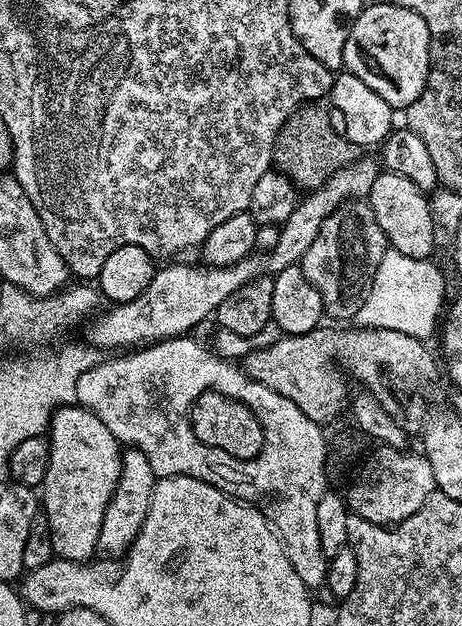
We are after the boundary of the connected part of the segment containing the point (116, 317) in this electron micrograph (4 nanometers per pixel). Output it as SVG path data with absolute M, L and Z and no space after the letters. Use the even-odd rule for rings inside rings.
M360 158L346 168L337 170L337 174L330 176L320 188L308 191L304 195L307 197L304 200L302 197L296 203L295 212L289 214L289 218L279 228L277 246L273 246L266 254L252 254L241 258L236 264L227 264L224 268L200 266L198 263L175 264L179 262L168 263L171 264L168 268L160 267L149 286L145 286L145 290L140 296L133 298L133 302L108 307L108 312L100 311L90 321L92 324L87 328L87 336L92 341L88 341L101 350L131 350L136 346L150 346L160 340L190 333L190 328L197 327L206 316L214 314L221 302L225 302L225 298L233 294L233 290L239 290L241 286L264 274L274 274L299 264L305 250L309 250L310 244L313 243L313 238L317 238L321 222L329 218L329 214L333 214L333 210L346 200L370 197L371 187L380 171L381 164L378 159Z

